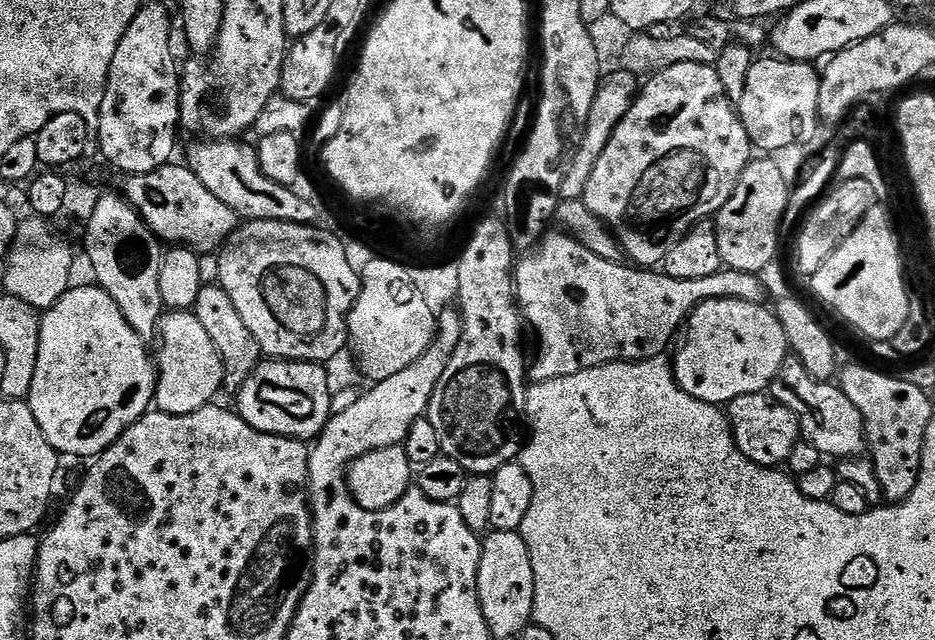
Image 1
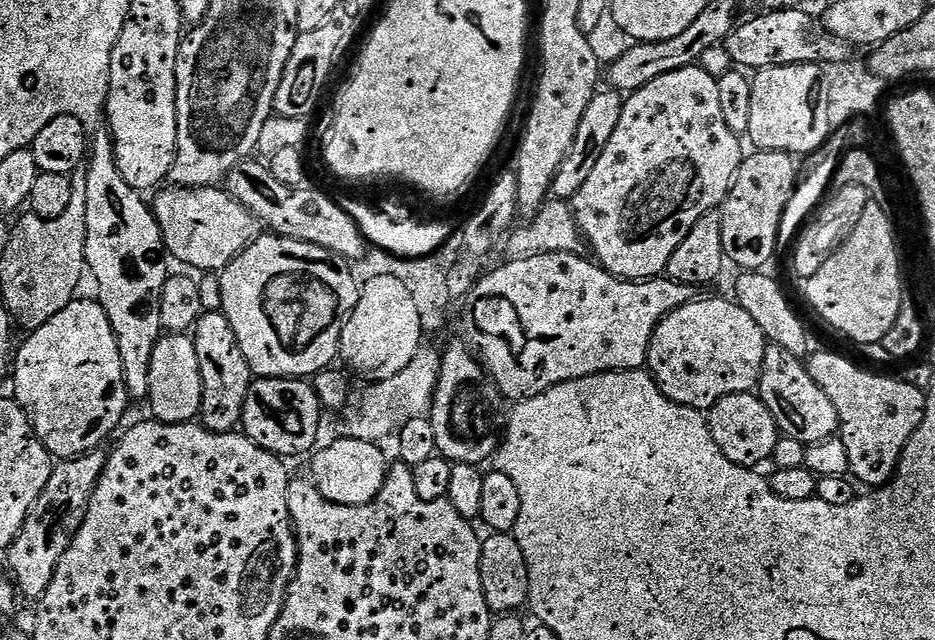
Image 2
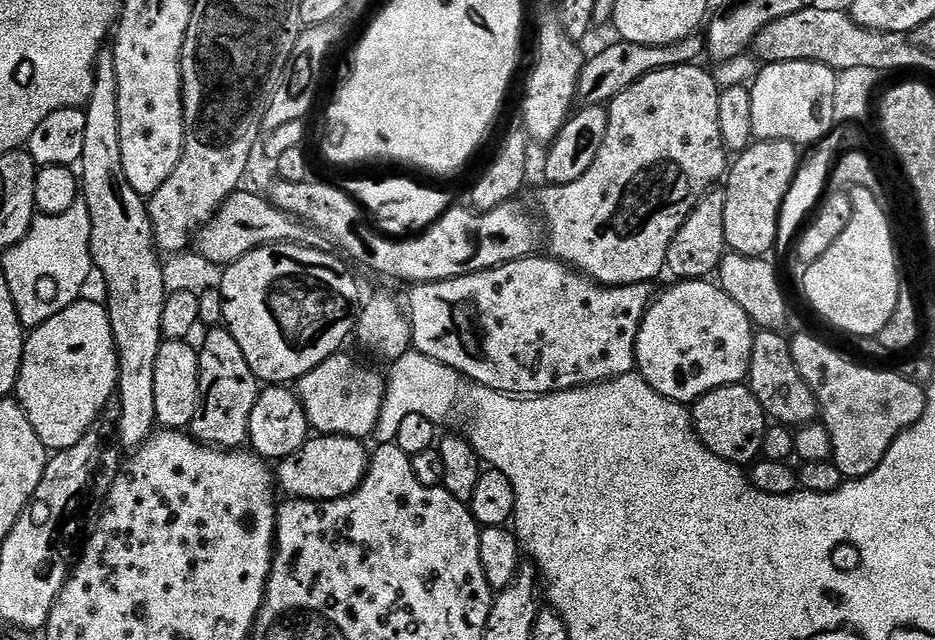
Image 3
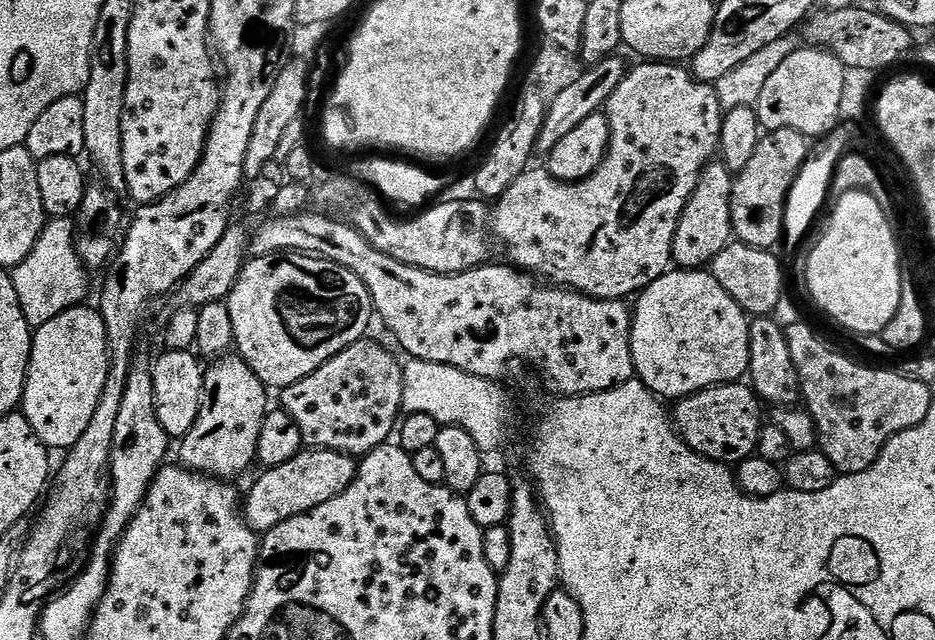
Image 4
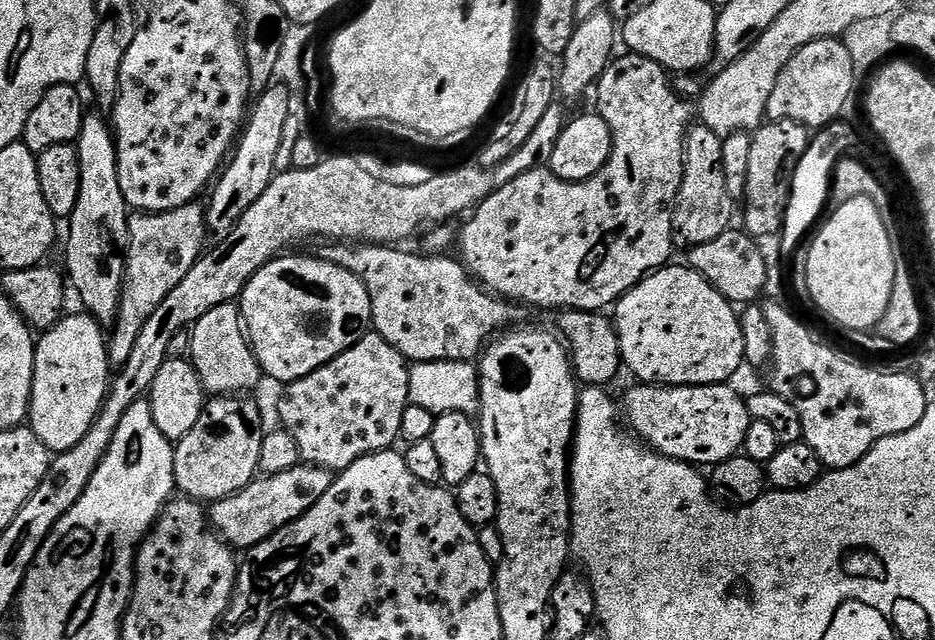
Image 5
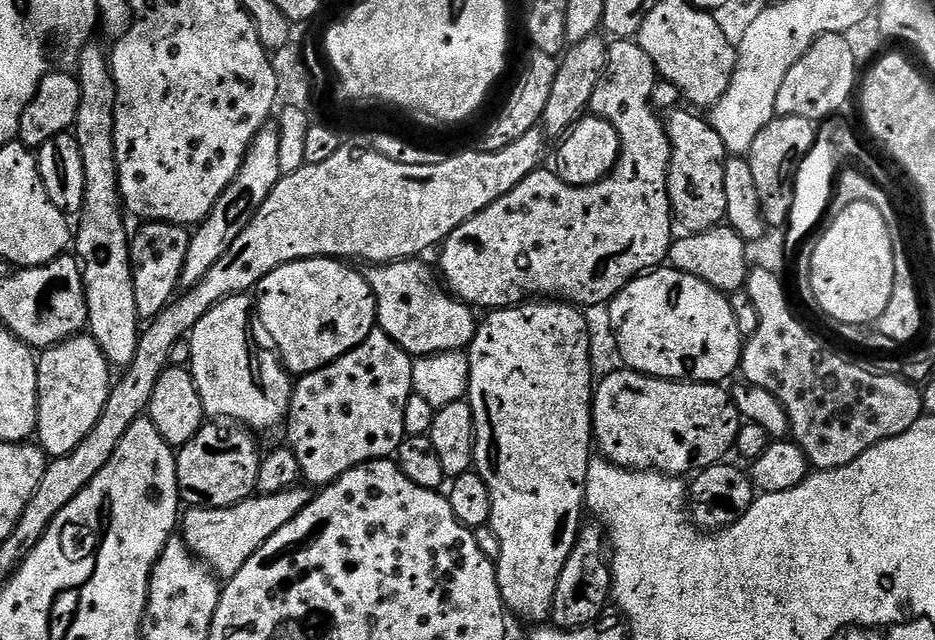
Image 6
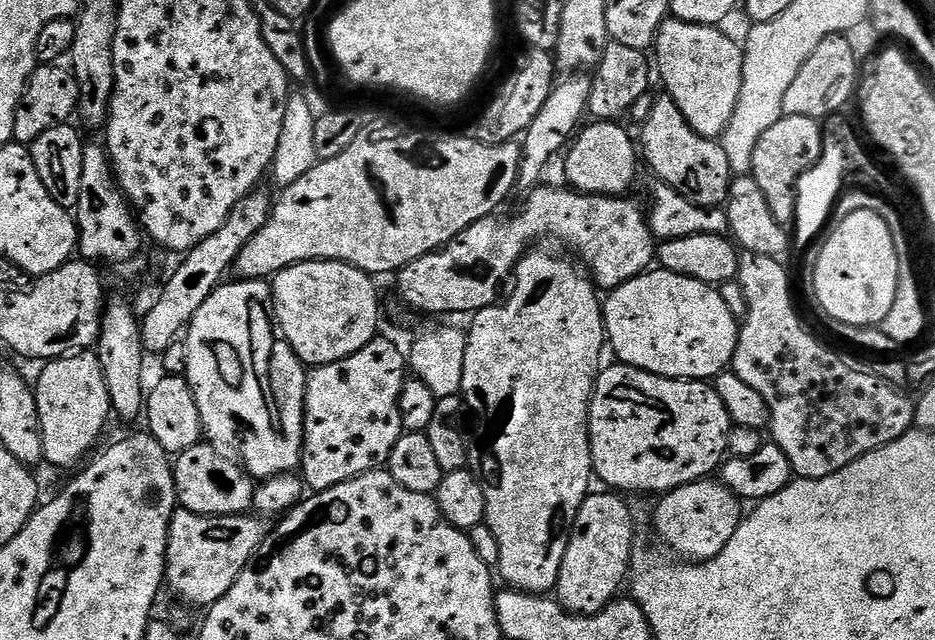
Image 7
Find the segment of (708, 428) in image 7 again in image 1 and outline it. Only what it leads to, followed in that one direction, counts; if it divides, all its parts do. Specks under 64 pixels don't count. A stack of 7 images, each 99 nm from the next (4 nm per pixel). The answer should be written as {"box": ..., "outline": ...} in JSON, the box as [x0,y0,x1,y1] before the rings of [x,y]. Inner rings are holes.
{"box":[726,391,801,468],"outline":[[[767,391],[754,394],[742,394],[727,405],[726,415],[732,425],[732,437],[736,439],[736,449],[750,462],[764,468],[776,468],[787,465],[790,450],[801,443],[798,418],[782,402],[778,402]]]}

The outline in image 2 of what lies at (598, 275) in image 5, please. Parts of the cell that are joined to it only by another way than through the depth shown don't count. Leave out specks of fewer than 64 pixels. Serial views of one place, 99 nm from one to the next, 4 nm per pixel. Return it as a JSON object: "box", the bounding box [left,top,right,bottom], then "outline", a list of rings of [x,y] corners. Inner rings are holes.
{"box":[570,66,742,280],"outline":[[[689,66],[682,70],[674,70],[670,74],[662,74],[654,78],[652,82],[646,82],[637,92],[631,93],[623,101],[618,126],[614,126],[614,134],[610,134],[610,142],[598,154],[598,162],[594,162],[594,170],[590,170],[590,176],[576,193],[571,196],[570,203],[574,213],[574,223],[580,227],[581,237],[592,247],[591,255],[595,257],[601,268],[605,268],[612,276],[618,276],[621,280],[651,280],[659,277],[665,271],[670,262],[670,254],[678,248],[678,242],[686,238],[698,222],[698,218],[708,212],[719,209],[728,199],[728,192],[732,189],[732,181],[736,179],[736,171],[740,168],[742,151],[740,152],[741,137],[726,126],[726,118],[722,118],[722,105],[718,99],[718,79],[712,77],[706,70],[699,66]]]}

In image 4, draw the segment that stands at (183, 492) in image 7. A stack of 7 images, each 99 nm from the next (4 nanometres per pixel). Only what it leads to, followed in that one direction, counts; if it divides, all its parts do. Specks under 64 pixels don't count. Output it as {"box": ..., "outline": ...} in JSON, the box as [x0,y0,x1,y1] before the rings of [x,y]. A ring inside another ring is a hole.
{"box":[179,354,270,478],"outline":[[[224,354],[211,361],[212,365],[204,368],[204,385],[202,386],[202,402],[198,410],[198,418],[194,426],[179,441],[180,460],[183,467],[192,469],[193,472],[202,472],[205,476],[217,478],[232,478],[240,476],[256,460],[258,450],[258,434],[262,434],[262,422],[270,411],[268,405],[269,389],[250,370],[247,362],[239,354]]]}

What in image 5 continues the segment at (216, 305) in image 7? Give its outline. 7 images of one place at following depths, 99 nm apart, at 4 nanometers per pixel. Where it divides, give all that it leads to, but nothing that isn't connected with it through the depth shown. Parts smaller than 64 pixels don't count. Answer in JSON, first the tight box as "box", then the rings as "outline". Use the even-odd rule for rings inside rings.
{"box":[190,303,262,394],"outline":[[[235,303],[214,306],[190,329],[192,347],[190,359],[200,375],[205,389],[212,394],[248,394],[262,381],[260,364],[252,352],[252,345],[240,319],[240,310]]]}

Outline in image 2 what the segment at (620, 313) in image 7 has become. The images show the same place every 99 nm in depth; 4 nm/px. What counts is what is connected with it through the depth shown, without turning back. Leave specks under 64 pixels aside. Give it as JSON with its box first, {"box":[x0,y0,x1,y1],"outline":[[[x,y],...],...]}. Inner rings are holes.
{"box":[646,298,766,408],"outline":[[[693,298],[678,308],[673,308],[671,312],[665,314],[659,324],[652,331],[652,338],[648,341],[648,359],[646,361],[647,371],[652,373],[656,379],[657,386],[662,390],[662,394],[666,394],[666,398],[670,398],[679,404],[689,404],[692,408],[700,408],[701,406],[711,406],[716,400],[726,394],[734,394],[735,392],[750,392],[757,387],[760,379],[760,367],[762,366],[762,358],[764,357],[764,349],[766,347],[766,337],[764,331],[758,326],[758,322],[754,322],[754,318],[750,318],[750,314],[746,314],[746,310],[735,299],[728,300],[699,300]]]}

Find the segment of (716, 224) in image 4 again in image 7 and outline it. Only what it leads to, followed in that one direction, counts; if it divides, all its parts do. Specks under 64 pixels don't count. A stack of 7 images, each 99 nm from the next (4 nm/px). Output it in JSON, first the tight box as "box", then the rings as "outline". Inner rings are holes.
{"box":[638,94,734,208],"outline":[[[667,94],[657,95],[654,110],[650,110],[650,118],[646,118],[639,132],[638,144],[643,159],[644,156],[648,159],[659,183],[670,186],[694,206],[718,208],[727,205],[734,177],[723,143],[719,139],[695,132],[682,110],[678,110],[674,98]]]}

